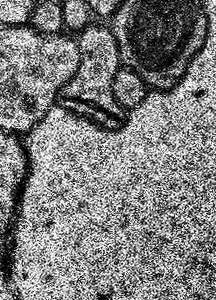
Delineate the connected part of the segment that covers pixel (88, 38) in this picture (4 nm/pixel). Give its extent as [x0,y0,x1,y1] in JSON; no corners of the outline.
[59,22,126,128]

